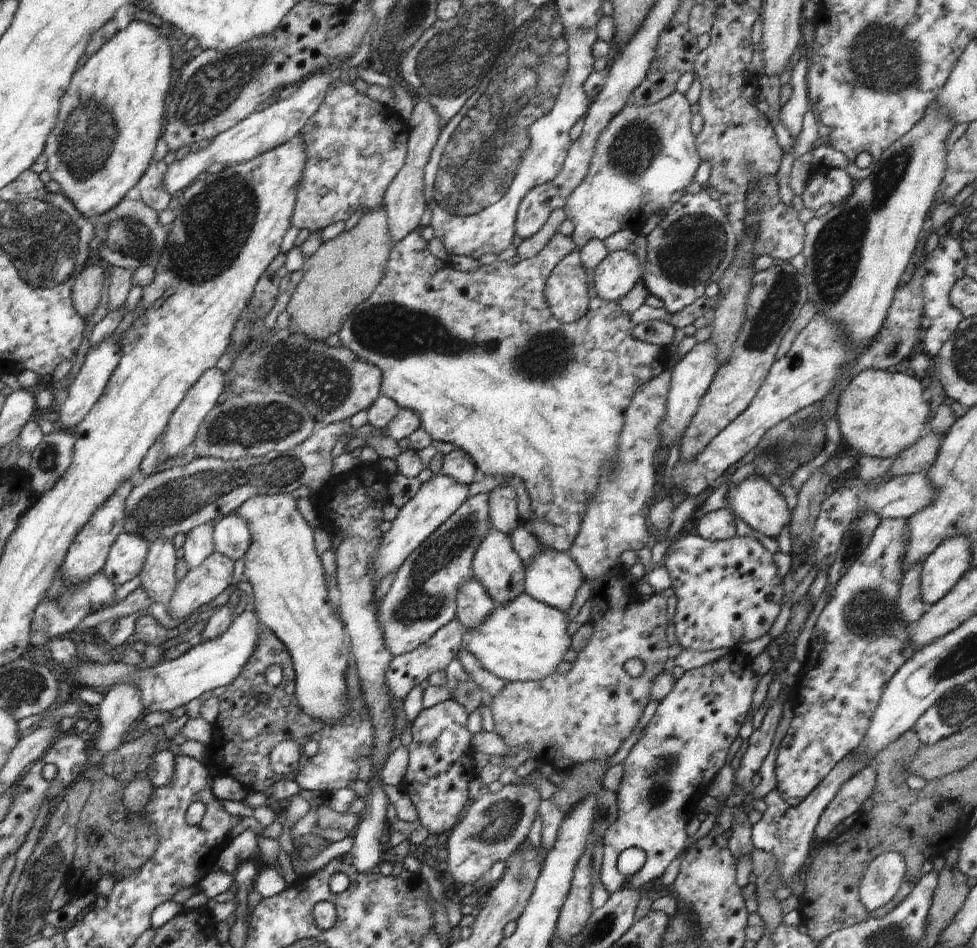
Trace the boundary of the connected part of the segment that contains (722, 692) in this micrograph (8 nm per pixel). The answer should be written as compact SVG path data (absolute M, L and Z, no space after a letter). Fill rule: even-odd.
M732 650L717 661L685 671L673 689L658 703L644 734L623 762L624 772L616 791L617 821L603 834L604 854L599 876L608 894L623 888L639 890L646 882L661 878L664 870L685 849L688 838L686 825L696 816L695 807L740 741L738 731L746 720L754 688L760 680L760 676L752 671L751 663L752 659L744 652ZM630 846L641 848L646 853L646 862L640 872L624 876L618 870L617 858L619 852Z

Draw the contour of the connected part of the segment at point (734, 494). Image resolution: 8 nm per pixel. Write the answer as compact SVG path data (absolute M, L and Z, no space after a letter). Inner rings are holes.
M751 476L740 485L730 484L726 499L736 517L740 517L754 532L776 539L782 528L791 522L791 510L788 509L784 497L768 480L760 476Z

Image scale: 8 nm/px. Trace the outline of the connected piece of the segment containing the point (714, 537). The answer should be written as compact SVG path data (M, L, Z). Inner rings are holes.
M724 508L709 512L699 518L696 532L712 542L732 538L737 534L734 517L730 510Z

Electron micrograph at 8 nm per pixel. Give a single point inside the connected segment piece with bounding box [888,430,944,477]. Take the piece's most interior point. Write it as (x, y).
(918, 458)

